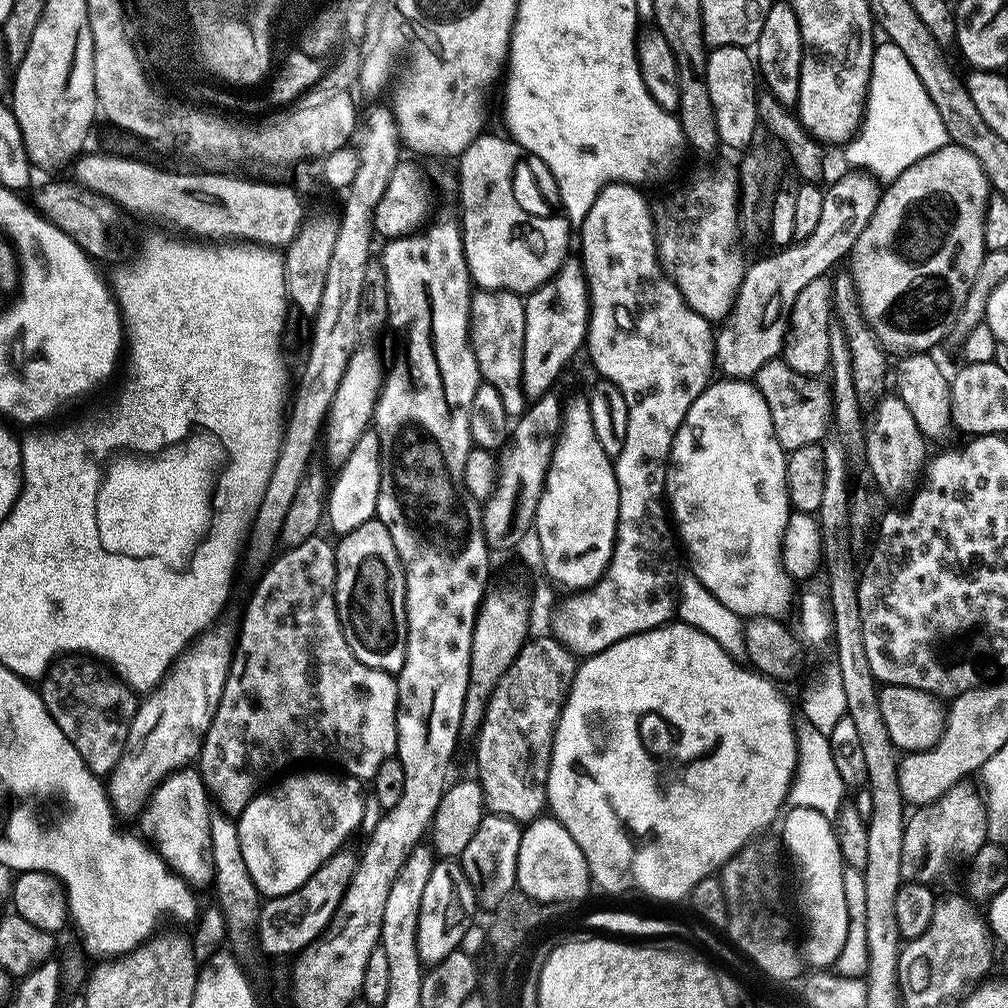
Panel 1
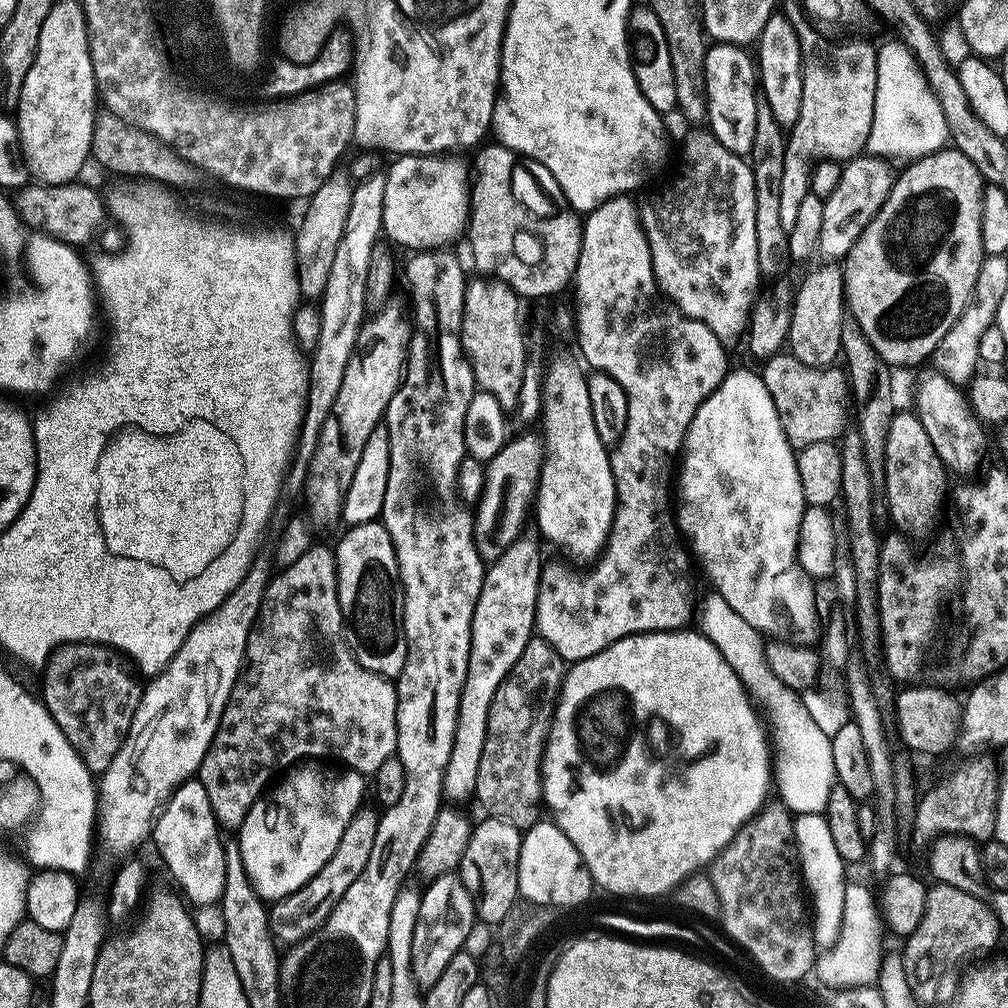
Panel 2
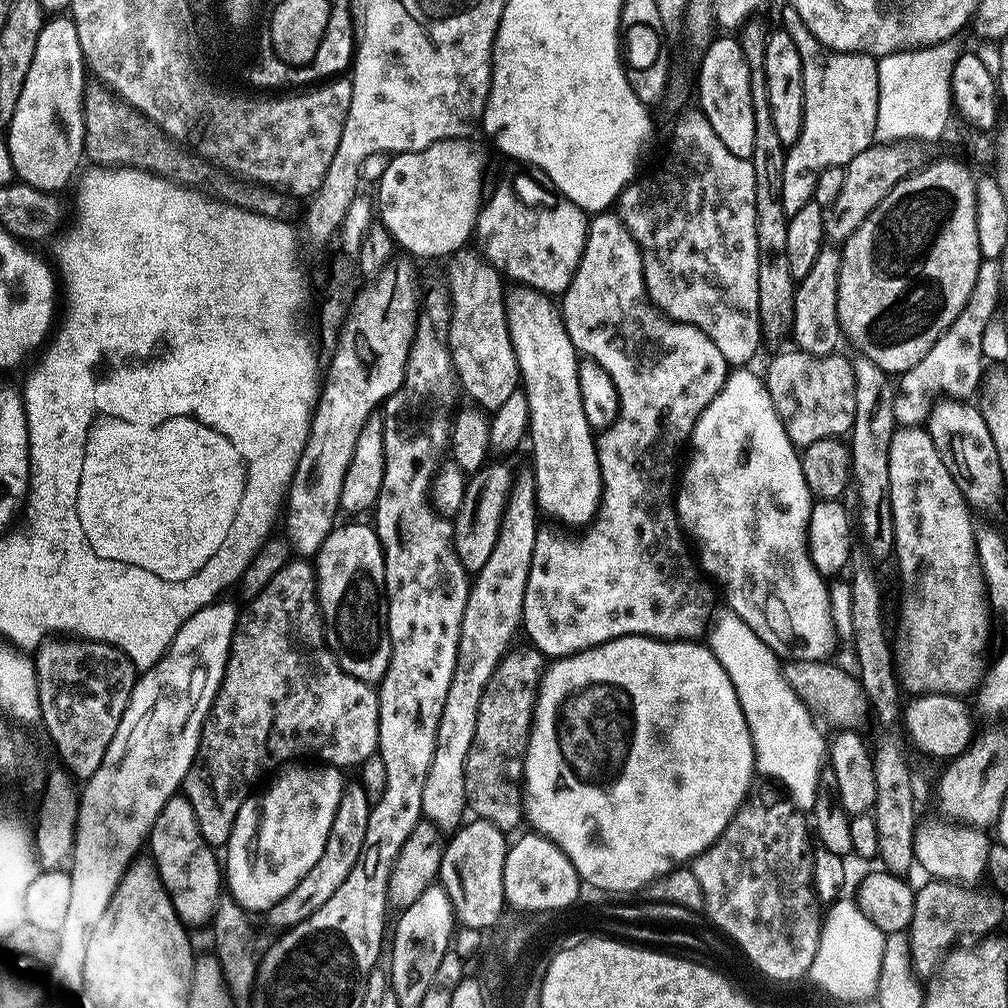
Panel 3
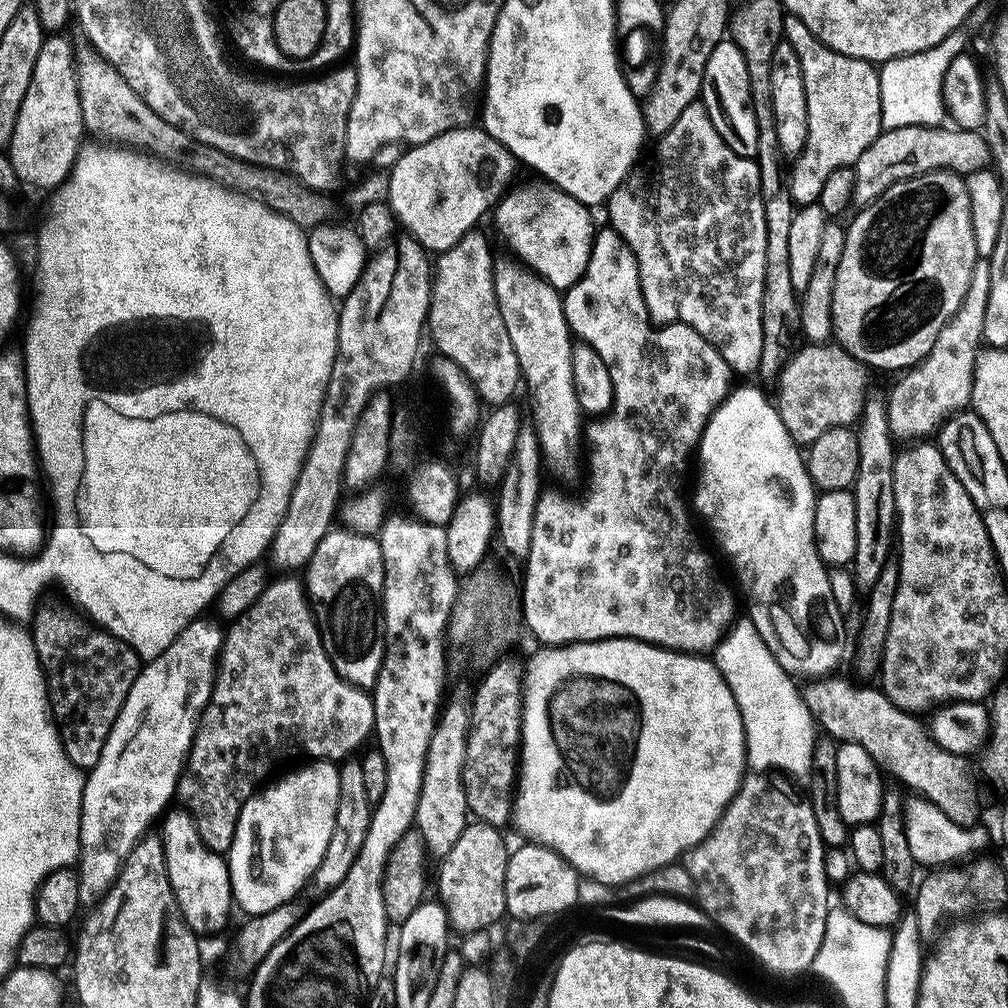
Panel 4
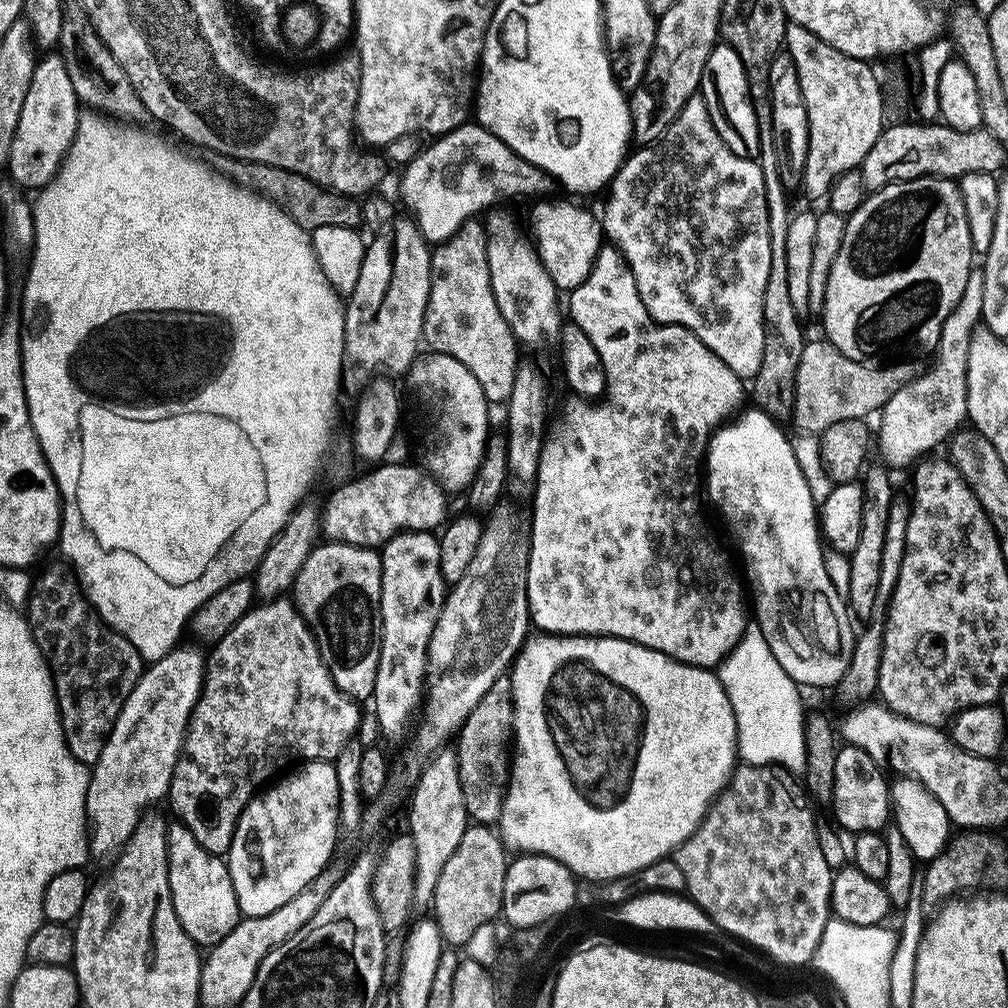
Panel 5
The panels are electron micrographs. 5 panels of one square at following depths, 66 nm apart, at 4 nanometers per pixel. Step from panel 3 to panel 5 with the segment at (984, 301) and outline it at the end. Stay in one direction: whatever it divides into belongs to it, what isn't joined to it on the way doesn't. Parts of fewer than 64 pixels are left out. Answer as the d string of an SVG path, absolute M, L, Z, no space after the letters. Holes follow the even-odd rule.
M974 270L968 275L966 290L962 298L950 310L946 322L942 322L938 353L940 357L932 369L911 380L902 390L898 390L882 409L881 426L878 431L880 456L889 469L915 465L923 452L931 450L935 444L949 439L965 423L968 415L968 359L970 358L970 338L972 331L982 320L982 294L984 293L984 273Z

